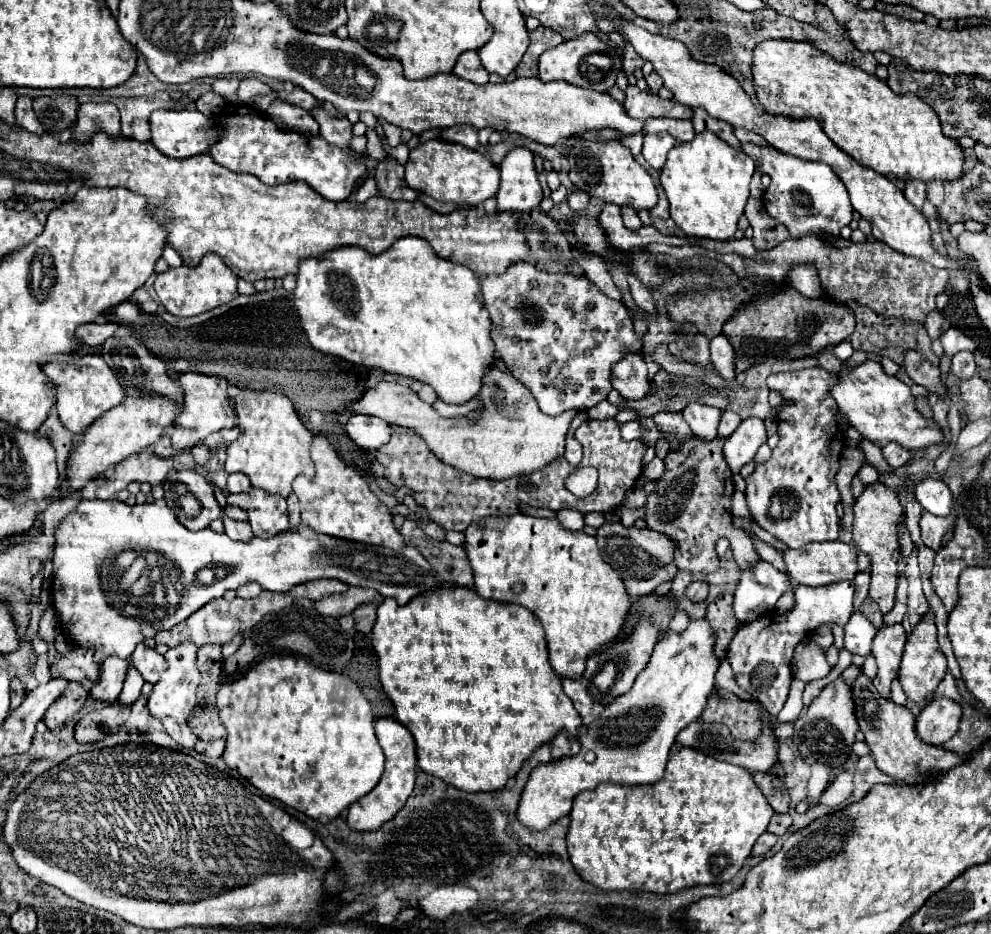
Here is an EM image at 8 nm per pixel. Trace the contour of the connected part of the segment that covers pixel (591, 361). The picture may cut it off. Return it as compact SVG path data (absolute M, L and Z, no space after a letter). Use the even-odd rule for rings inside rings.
M518 262L508 274L484 278L482 294L492 318L492 340L500 360L512 370L516 380L532 392L540 410L550 416L566 410L584 412L606 400L612 390L612 366L626 354L640 354L644 348L644 340L636 336L632 328L628 308L602 294L584 274L548 274L528 262Z

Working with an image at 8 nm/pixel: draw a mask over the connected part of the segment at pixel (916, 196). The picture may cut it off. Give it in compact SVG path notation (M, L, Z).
M906 180L904 196L920 210L926 200L926 184L922 180Z

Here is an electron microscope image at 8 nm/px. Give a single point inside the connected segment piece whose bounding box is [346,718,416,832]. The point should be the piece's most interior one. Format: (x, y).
(369, 813)

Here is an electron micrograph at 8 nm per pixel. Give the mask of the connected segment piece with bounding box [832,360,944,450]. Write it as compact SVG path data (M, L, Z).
M866 360L850 372L844 368L838 376L840 380L832 388L832 396L840 414L846 416L846 420L876 446L882 448L888 442L898 442L908 450L920 450L944 440L944 432L936 426L936 422L922 416L922 412L916 408L910 388L896 376L888 376L878 362Z

